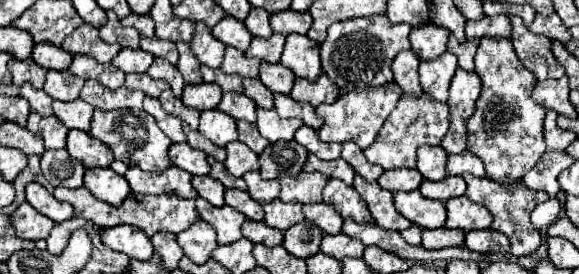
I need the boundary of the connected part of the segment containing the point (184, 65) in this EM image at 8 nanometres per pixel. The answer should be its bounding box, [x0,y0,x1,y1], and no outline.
[177,43,203,83]

